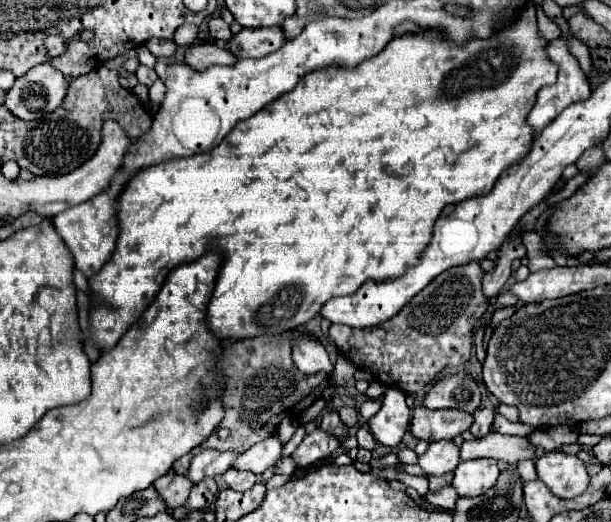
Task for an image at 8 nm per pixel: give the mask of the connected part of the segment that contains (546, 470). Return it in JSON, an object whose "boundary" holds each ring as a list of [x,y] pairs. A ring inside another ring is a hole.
{"boundary":[[[547,452],[535,462],[537,476],[557,498],[577,498],[589,486],[585,464],[577,456]]]}

